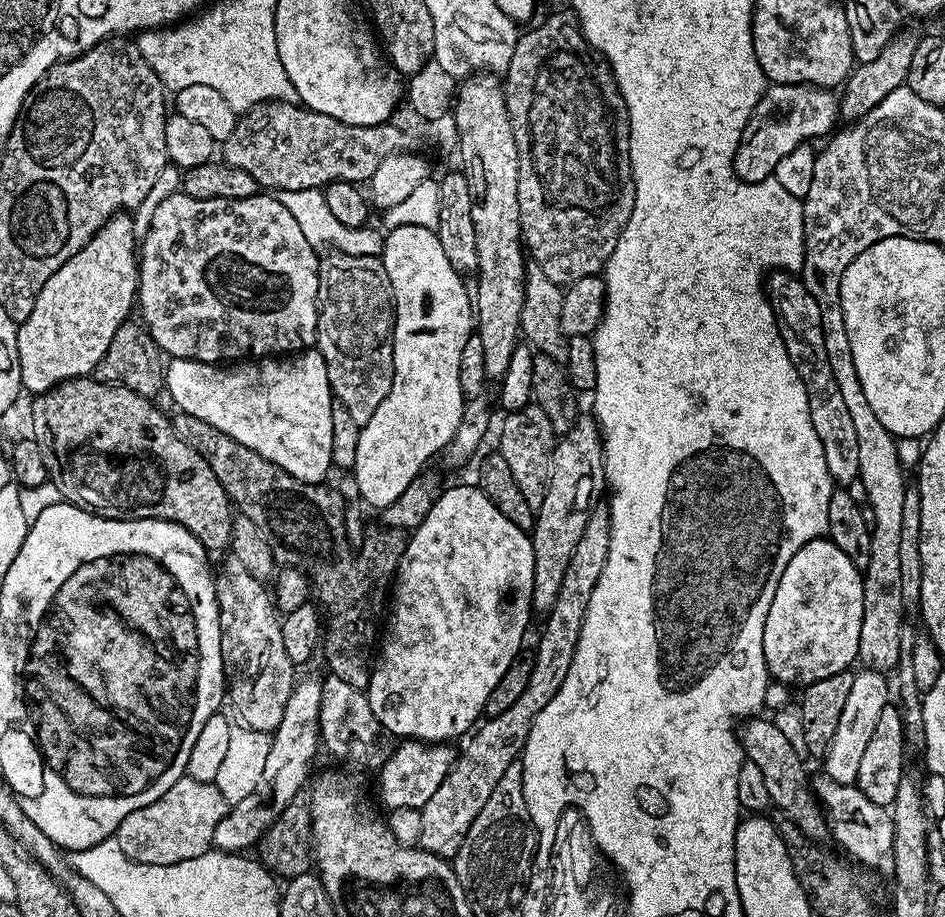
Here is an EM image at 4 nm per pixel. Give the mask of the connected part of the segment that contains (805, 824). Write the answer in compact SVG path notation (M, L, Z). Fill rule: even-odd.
M748 718L743 721L738 732L740 746L744 750L745 757L754 766L759 766L766 782L766 787L773 805L781 808L783 815L794 822L809 840L824 842L829 839L830 829L824 818L824 809L820 806L815 792L812 791L810 775L804 769L804 760L798 754L794 754L794 746L790 746L789 740L782 734L782 727L772 720L760 720L761 718Z

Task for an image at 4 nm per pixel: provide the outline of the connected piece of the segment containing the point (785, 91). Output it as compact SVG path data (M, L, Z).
M769 83L756 101L756 111L746 122L746 130L740 135L740 145L732 159L736 176L746 184L769 179L786 154L800 144L816 142L819 136L827 137L837 127L839 114L840 102L835 91L816 88L813 84Z

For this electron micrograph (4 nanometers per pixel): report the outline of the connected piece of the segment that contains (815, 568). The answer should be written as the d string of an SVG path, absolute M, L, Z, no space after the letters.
M821 538L806 542L806 546L802 546L802 550L798 550L798 554L794 554L794 558L790 558L790 562L786 562L786 570L782 570L782 578L778 578L778 586L774 590L774 602L770 602L770 610L766 614L766 626L762 630L762 650L766 658L769 677L773 681L789 686L797 686L796 684L807 686L822 678L830 678L830 674L849 671L853 667L852 663L854 665L857 663L860 654L863 613L864 577L861 569L856 568L854 562L850 562L850 558L846 558L846 554L842 554L842 550L838 550L838 546L832 540Z

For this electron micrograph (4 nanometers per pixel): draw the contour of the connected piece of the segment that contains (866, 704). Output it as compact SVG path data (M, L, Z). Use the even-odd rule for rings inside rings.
M875 670L856 672L854 686L850 686L850 698L846 698L846 710L842 710L842 718L838 718L838 730L834 730L834 738L830 738L830 746L822 757L823 775L834 782L855 784L866 745L870 743L870 737L874 735L878 718L882 718L882 710L886 710L886 706L890 703L888 679L885 673Z

